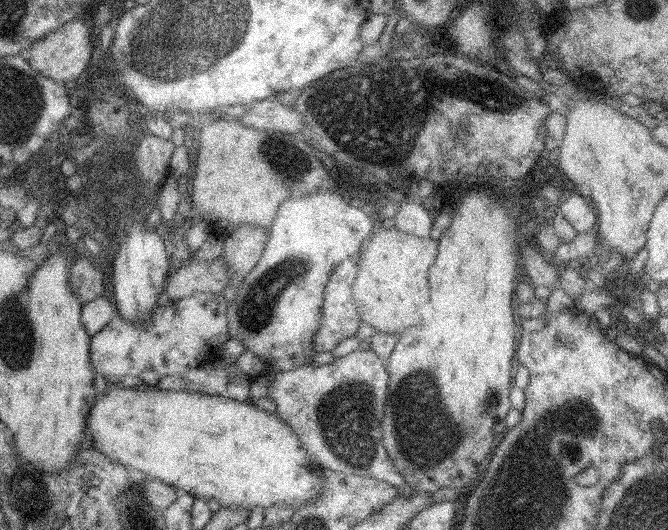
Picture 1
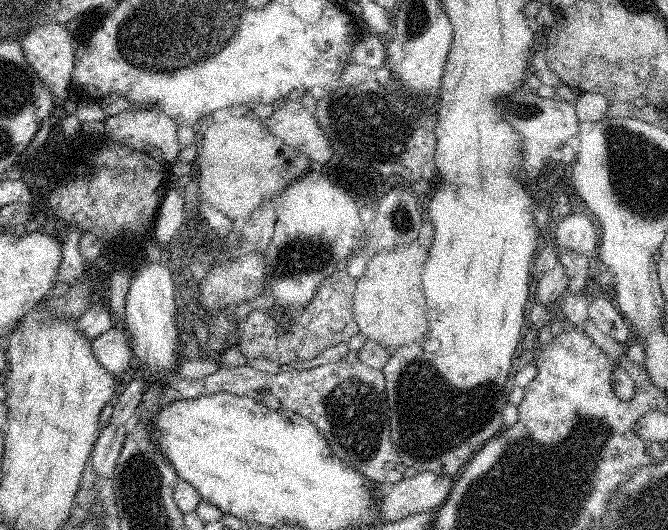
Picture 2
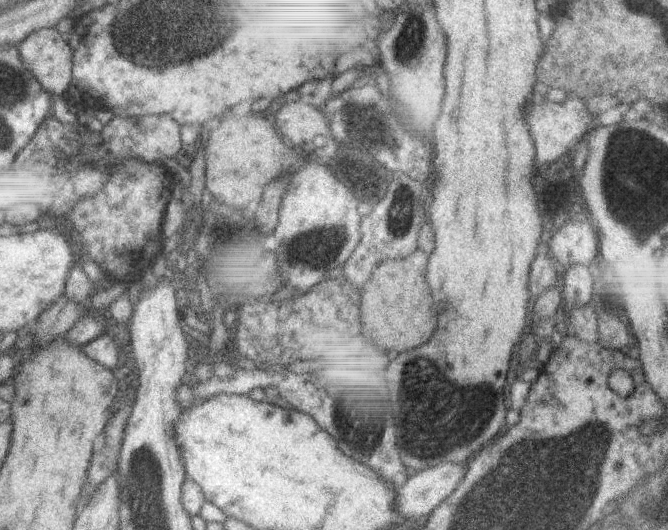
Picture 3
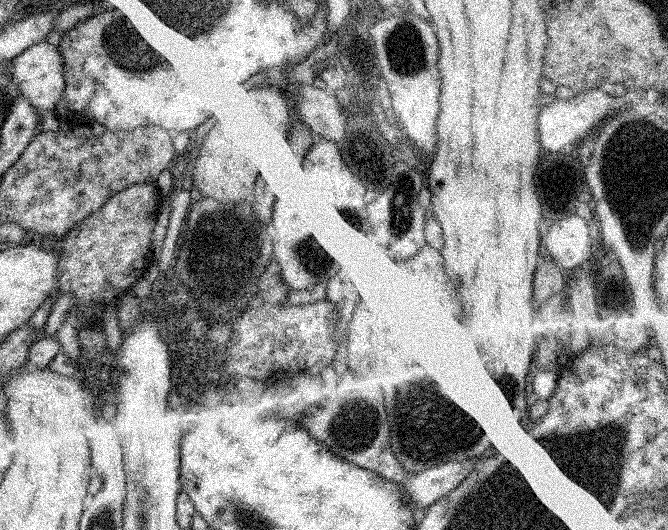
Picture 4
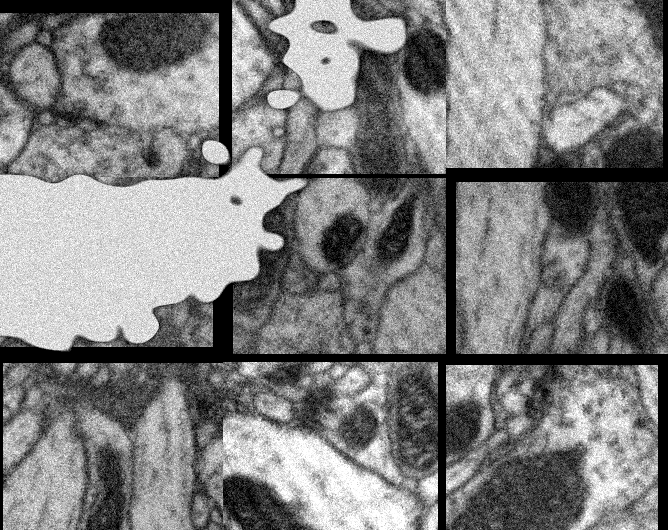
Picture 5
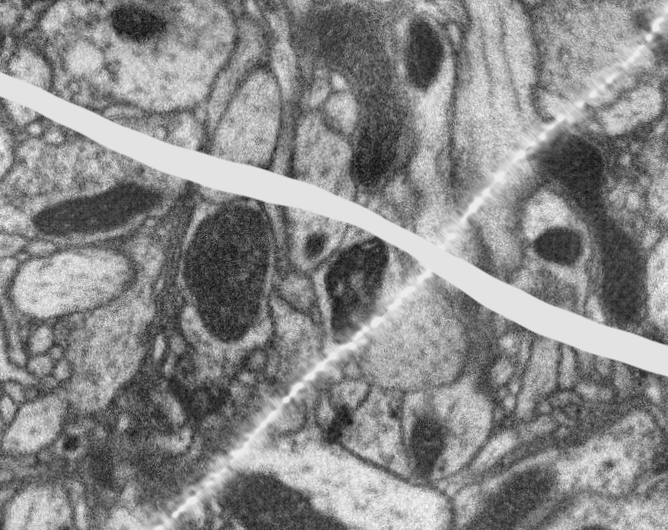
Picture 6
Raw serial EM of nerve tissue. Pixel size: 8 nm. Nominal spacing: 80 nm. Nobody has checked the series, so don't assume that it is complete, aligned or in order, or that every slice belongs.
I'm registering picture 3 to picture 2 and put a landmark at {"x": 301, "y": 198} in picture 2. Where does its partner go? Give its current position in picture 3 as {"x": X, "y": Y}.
{"x": 301, "y": 198}

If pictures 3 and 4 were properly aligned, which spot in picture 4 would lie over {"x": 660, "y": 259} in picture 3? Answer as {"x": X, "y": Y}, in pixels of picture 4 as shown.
{"x": 661, "y": 252}

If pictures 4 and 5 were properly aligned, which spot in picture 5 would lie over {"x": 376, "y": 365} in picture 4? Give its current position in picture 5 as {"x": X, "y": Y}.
{"x": 405, "y": 344}

